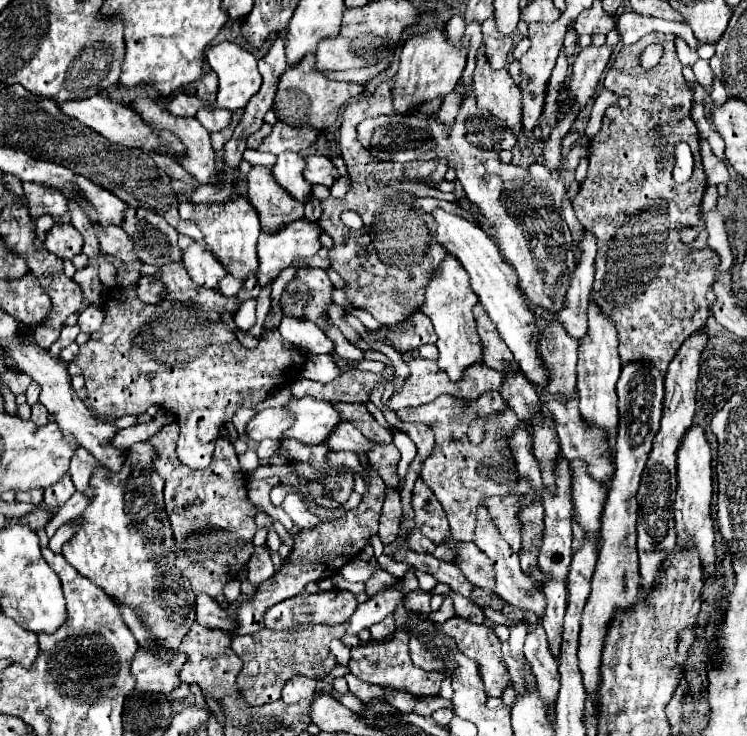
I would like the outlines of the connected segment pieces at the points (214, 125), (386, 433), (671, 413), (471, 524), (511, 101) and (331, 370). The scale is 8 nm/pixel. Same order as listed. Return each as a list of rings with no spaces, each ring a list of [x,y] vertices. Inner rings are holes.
[[[205,105],[197,111],[197,121],[209,131],[209,133],[215,133],[215,131],[221,131],[229,125],[229,119],[231,119],[231,113],[225,111],[225,109],[219,109],[219,107],[211,107],[211,105]]]
[[[337,403],[337,411],[341,413],[341,417],[349,423],[353,423],[367,439],[377,441],[377,443],[391,443],[393,441],[393,433],[389,429],[385,429],[383,425],[379,425],[371,413],[367,411],[365,405],[357,405],[357,403]]]
[[[707,327],[697,329],[693,333],[693,347],[681,347],[675,359],[669,363],[669,371],[665,373],[665,401],[663,401],[663,419],[661,429],[653,439],[653,449],[643,471],[641,487],[637,493],[639,501],[639,521],[637,521],[637,549],[641,563],[641,587],[647,591],[657,579],[657,571],[663,559],[675,549],[677,533],[673,521],[673,493],[677,491],[677,467],[675,467],[675,451],[681,443],[681,437],[693,423],[695,415],[695,395],[697,395],[697,379],[699,379],[699,357],[707,345]]]
[[[497,391],[483,393],[477,401],[471,403],[457,403],[455,397],[441,395],[433,399],[429,405],[423,407],[407,407],[397,411],[397,417],[401,421],[419,421],[425,423],[435,433],[435,447],[431,455],[423,461],[421,477],[427,483],[427,487],[433,491],[433,495],[443,505],[443,511],[447,513],[447,521],[451,525],[451,535],[461,541],[473,541],[475,531],[475,513],[477,505],[483,501],[489,507],[491,519],[495,527],[499,529],[501,537],[511,545],[515,553],[521,549],[521,521],[519,511],[521,507],[529,505],[533,501],[533,487],[529,481],[521,479],[515,469],[515,459],[509,455],[509,461],[501,459],[501,453],[493,445],[493,433],[489,433],[489,423],[493,421],[497,409],[505,417],[513,415],[505,401],[499,397]],[[481,419],[485,423],[485,435],[481,443],[471,443],[467,437],[467,427],[471,421]]]
[[[485,43],[477,49],[477,65],[473,75],[473,95],[481,109],[491,111],[495,117],[507,121],[507,125],[519,135],[521,131],[521,91],[515,85],[507,69],[493,71],[485,57]]]
[[[311,355],[307,357],[301,375],[307,379],[313,379],[317,383],[331,383],[341,375],[341,369],[333,363],[329,355]]]

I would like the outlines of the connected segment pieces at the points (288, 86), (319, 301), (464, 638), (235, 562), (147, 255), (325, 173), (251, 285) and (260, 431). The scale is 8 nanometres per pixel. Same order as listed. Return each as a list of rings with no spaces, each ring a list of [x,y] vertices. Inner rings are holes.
[[[307,53],[297,65],[287,65],[285,73],[279,77],[277,95],[273,101],[273,111],[279,121],[287,125],[301,127],[309,125],[313,129],[327,129],[337,119],[337,111],[353,97],[359,97],[363,87],[357,83],[343,83],[327,79],[323,73],[315,69],[315,55]]]
[[[307,267],[295,273],[295,279],[307,285],[307,301],[305,301],[305,317],[321,327],[321,319],[327,315],[327,307],[331,305],[333,283],[327,273],[317,267]]]
[[[451,617],[443,625],[439,625],[439,629],[451,635],[457,647],[467,657],[473,657],[479,663],[487,695],[499,697],[509,681],[509,675],[503,667],[501,643],[495,637],[495,633],[485,625],[475,625],[459,617]]]
[[[176,423],[165,426],[151,443],[161,449],[155,467],[165,479],[165,509],[175,533],[175,565],[185,573],[195,593],[205,591],[221,607],[227,607],[223,587],[227,581],[237,579],[253,555],[253,535],[257,531],[253,515],[257,509],[247,499],[247,479],[239,469],[235,447],[227,437],[217,437],[215,455],[207,469],[191,471],[177,458],[179,429],[171,428],[179,426]]]
[[[127,207],[121,229],[129,233],[133,251],[139,253],[141,263],[161,267],[173,261],[181,261],[181,249],[177,247],[179,233],[157,213]]]
[[[307,155],[307,167],[303,171],[303,177],[309,183],[321,183],[331,187],[335,183],[335,179],[339,179],[339,171],[335,169],[335,165],[323,157],[323,155]]]
[[[249,275],[247,277],[247,281],[245,281],[245,287],[239,291],[239,299],[241,301],[245,301],[245,299],[251,299],[251,297],[257,297],[259,295],[259,289],[261,289],[261,285],[259,285],[259,281],[257,281],[257,277],[255,275]]]
[[[285,407],[281,409],[265,409],[259,411],[245,427],[245,435],[251,441],[263,441],[265,437],[269,439],[281,439],[281,433],[293,423]]]

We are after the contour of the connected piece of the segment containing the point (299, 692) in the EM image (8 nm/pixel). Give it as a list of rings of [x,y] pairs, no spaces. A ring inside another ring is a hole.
[[[301,675],[293,677],[293,681],[289,681],[287,687],[283,689],[281,699],[287,705],[299,703],[303,699],[313,699],[315,697],[315,685],[317,685],[317,681],[313,681],[313,679],[307,679],[307,677],[301,677]]]

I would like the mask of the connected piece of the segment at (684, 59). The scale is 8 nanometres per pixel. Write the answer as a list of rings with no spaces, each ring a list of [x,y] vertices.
[[[680,37],[676,38],[675,46],[678,58],[683,66],[692,66],[699,59],[697,52],[691,50],[688,44]]]

